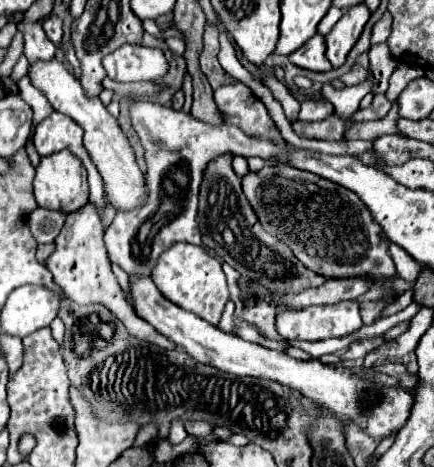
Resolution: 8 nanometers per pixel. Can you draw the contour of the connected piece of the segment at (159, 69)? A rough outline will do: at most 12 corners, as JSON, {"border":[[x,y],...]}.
{"border":[[122,46],[104,60],[116,82],[154,80],[166,74],[160,48]]}

